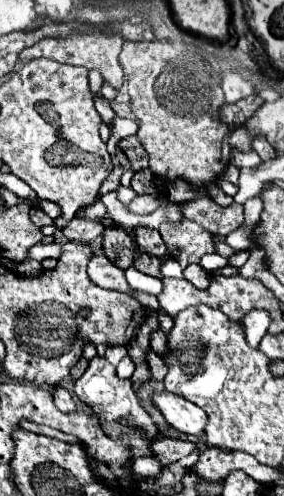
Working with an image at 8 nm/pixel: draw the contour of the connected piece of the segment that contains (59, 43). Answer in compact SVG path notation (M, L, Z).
M89 32L89 34L71 34L67 38L47 38L37 42L35 46L23 50L19 54L21 62L29 62L33 58L47 58L61 62L61 64L71 64L71 66L85 66L87 70L99 70L103 80L107 84L111 84L113 88L121 88L121 84L125 82L125 74L123 68L119 64L119 52L121 52L121 36L115 34L103 34L103 32Z

